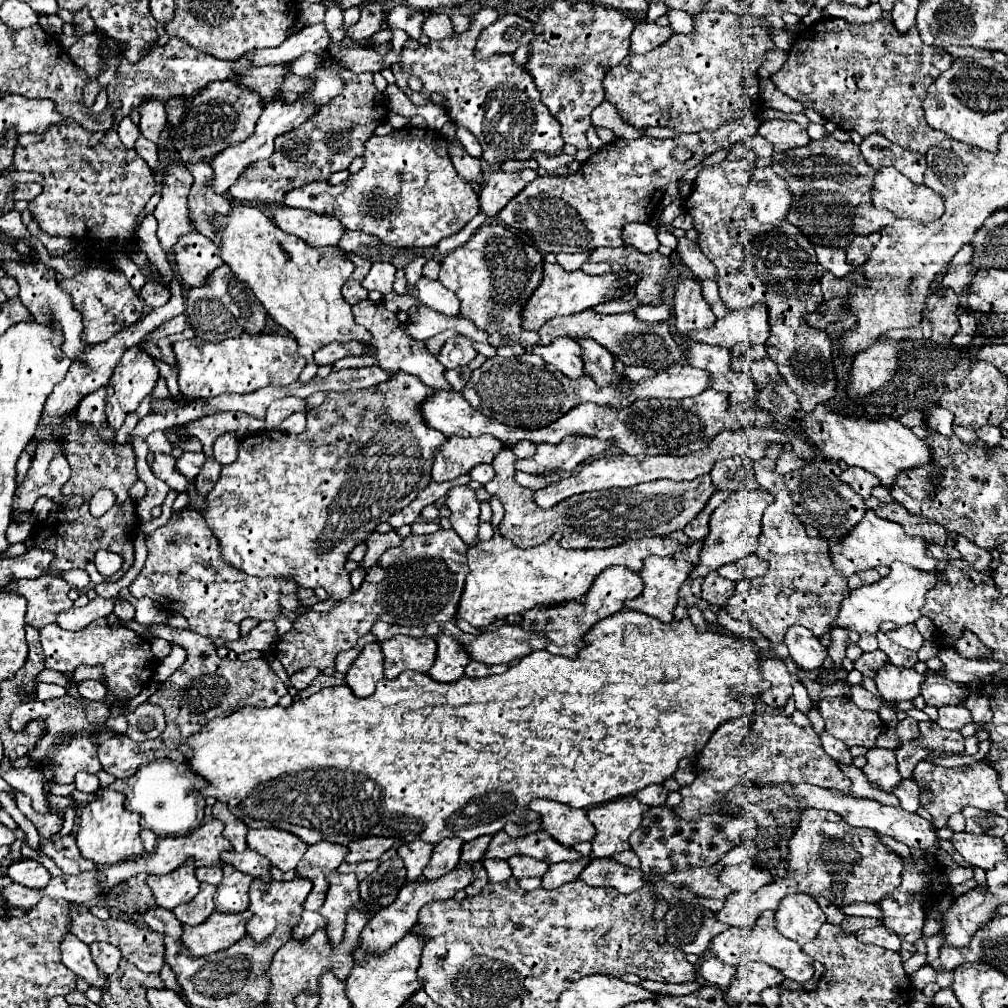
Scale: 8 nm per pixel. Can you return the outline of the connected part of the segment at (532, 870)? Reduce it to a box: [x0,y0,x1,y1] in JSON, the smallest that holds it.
[507,855,549,879]

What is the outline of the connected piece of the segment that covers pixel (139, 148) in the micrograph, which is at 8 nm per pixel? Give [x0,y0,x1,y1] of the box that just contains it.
[135,135,157,169]

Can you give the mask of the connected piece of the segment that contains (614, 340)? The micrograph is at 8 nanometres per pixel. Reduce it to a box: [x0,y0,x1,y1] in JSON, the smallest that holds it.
[539,311,685,371]

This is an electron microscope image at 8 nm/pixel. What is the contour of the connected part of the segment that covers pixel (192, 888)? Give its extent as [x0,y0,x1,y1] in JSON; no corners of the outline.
[147,865,199,911]

